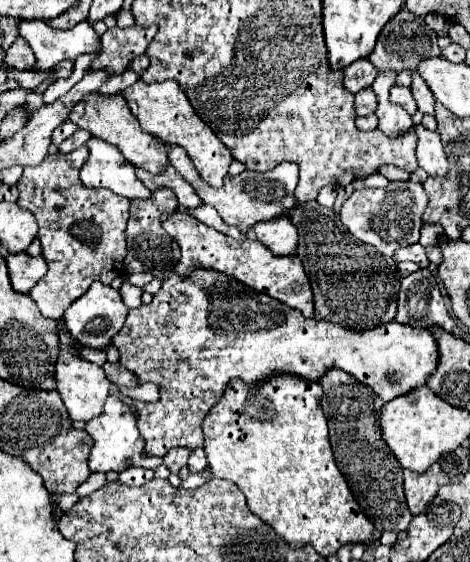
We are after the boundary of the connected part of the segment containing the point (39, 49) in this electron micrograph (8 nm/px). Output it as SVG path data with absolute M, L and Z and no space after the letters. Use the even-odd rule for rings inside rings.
M20 20L18 32L20 32L20 38L24 38L30 44L32 52L36 54L36 70L38 72L46 72L66 58L76 60L80 54L92 54L100 48L100 38L88 22L80 22L72 30L64 32L64 30L50 28L44 20Z

